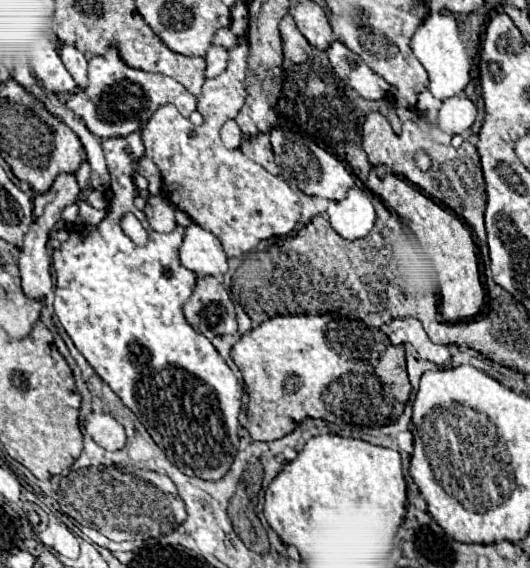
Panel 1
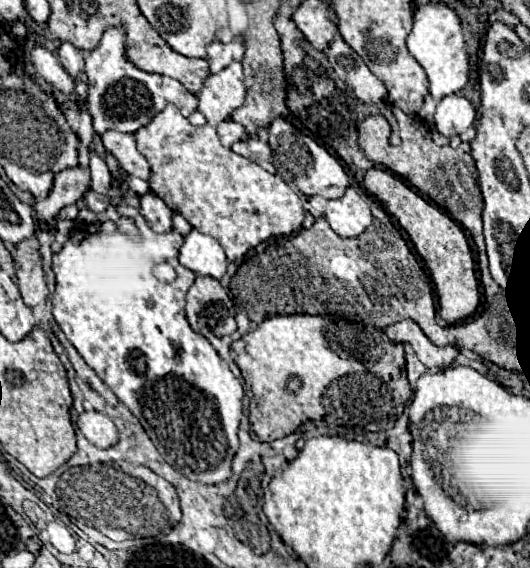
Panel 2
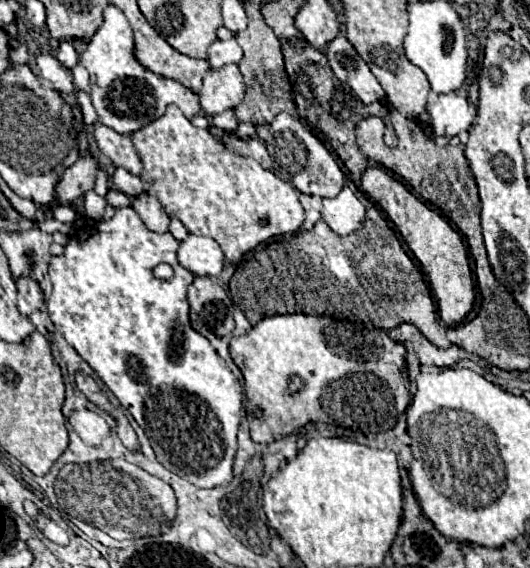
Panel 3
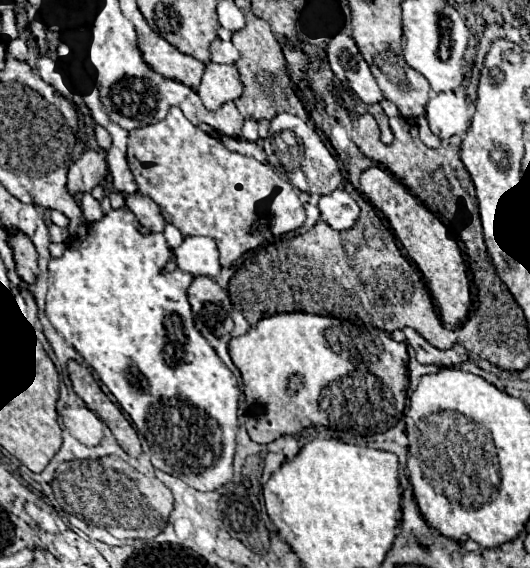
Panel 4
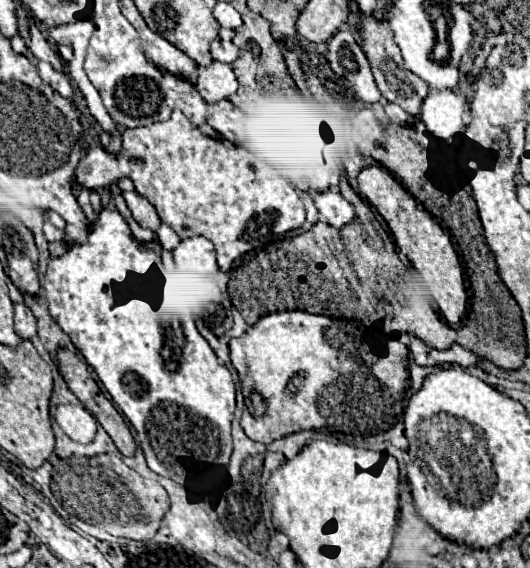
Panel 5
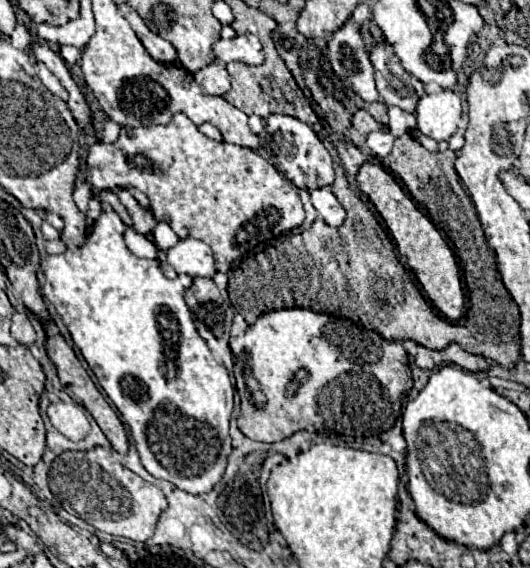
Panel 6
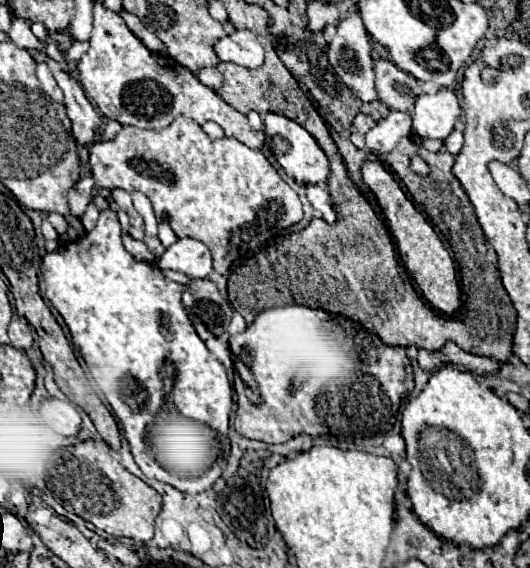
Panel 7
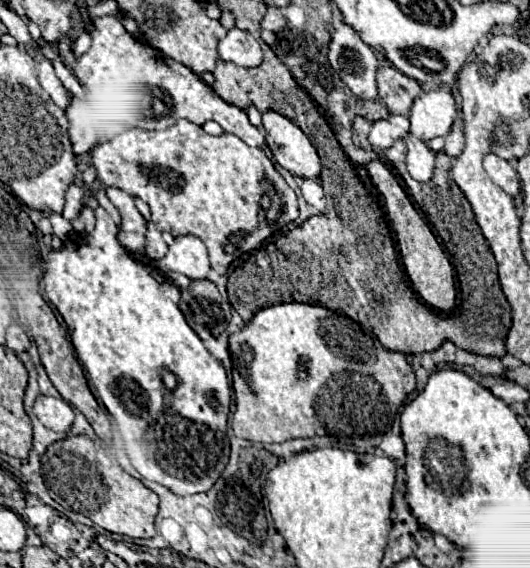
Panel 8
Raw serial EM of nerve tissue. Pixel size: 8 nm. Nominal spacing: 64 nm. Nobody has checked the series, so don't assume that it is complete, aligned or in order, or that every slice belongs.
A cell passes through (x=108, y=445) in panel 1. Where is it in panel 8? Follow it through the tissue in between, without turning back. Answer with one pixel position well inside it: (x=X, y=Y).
(x=57, y=414)

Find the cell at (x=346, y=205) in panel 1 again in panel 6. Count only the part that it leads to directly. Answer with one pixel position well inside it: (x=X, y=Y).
(x=330, y=210)

